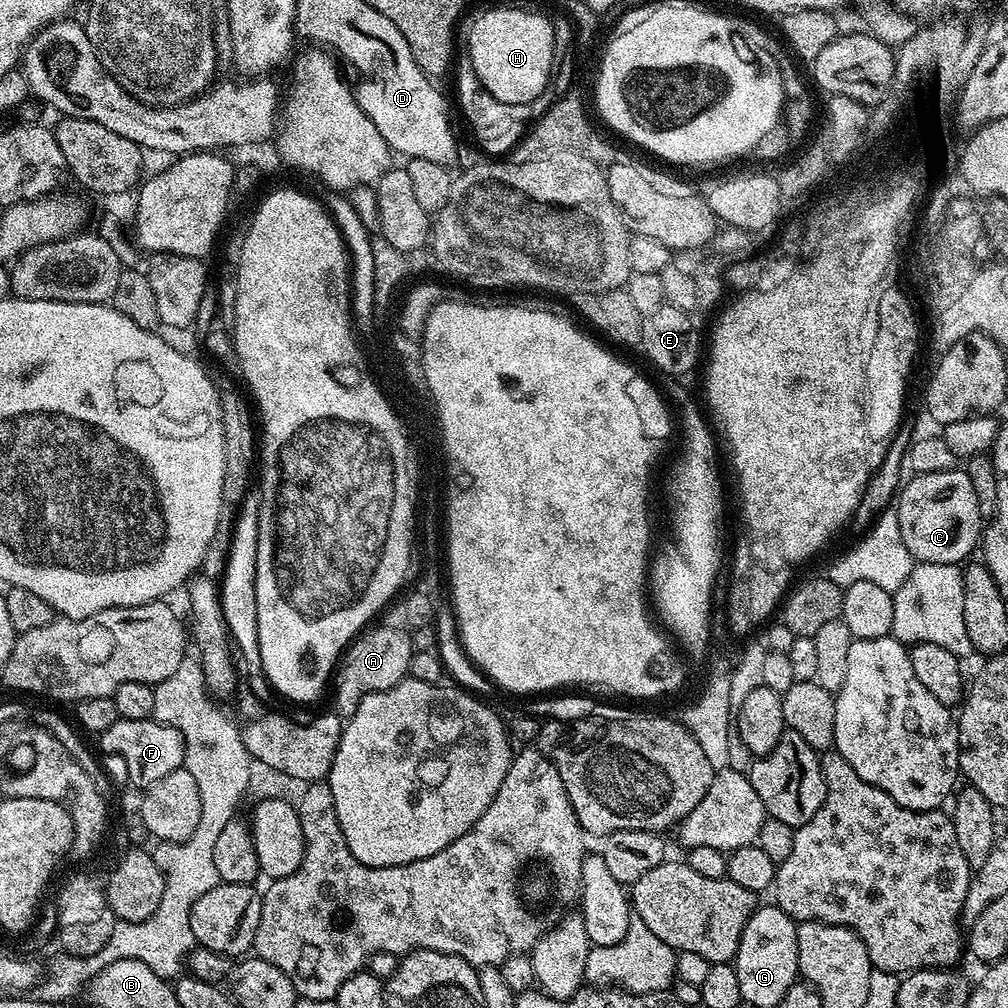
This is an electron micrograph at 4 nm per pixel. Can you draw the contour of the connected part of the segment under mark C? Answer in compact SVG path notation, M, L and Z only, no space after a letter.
M957 466L934 474L913 475L911 479L894 500L898 530L902 530L906 550L910 550L913 561L921 564L963 565L982 540L982 517L968 473Z

